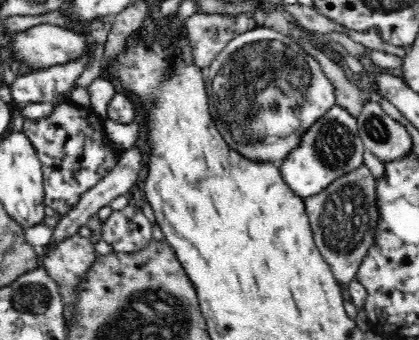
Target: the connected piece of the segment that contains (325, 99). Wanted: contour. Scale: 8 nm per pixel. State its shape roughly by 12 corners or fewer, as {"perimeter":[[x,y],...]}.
{"perimeter":[[258,26],[204,73],[220,136],[280,167],[336,105],[320,63]]}

